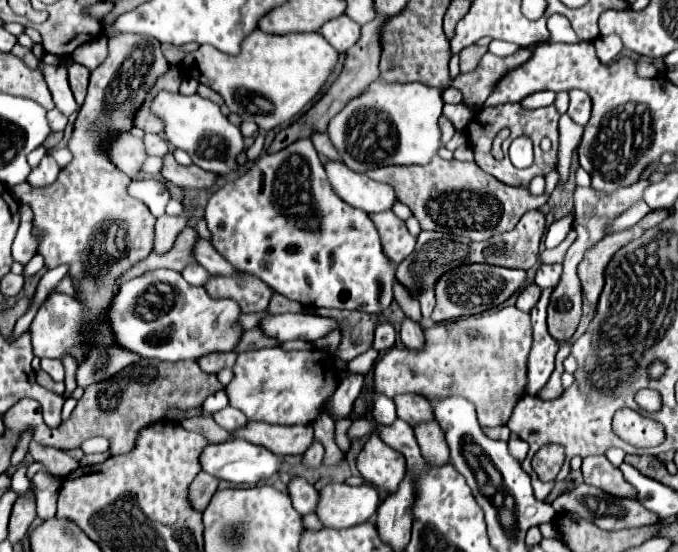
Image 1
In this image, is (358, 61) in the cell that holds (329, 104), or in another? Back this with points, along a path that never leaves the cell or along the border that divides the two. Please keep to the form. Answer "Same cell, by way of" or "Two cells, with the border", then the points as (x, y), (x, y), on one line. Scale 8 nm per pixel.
Same cell, by way of (343, 83)

